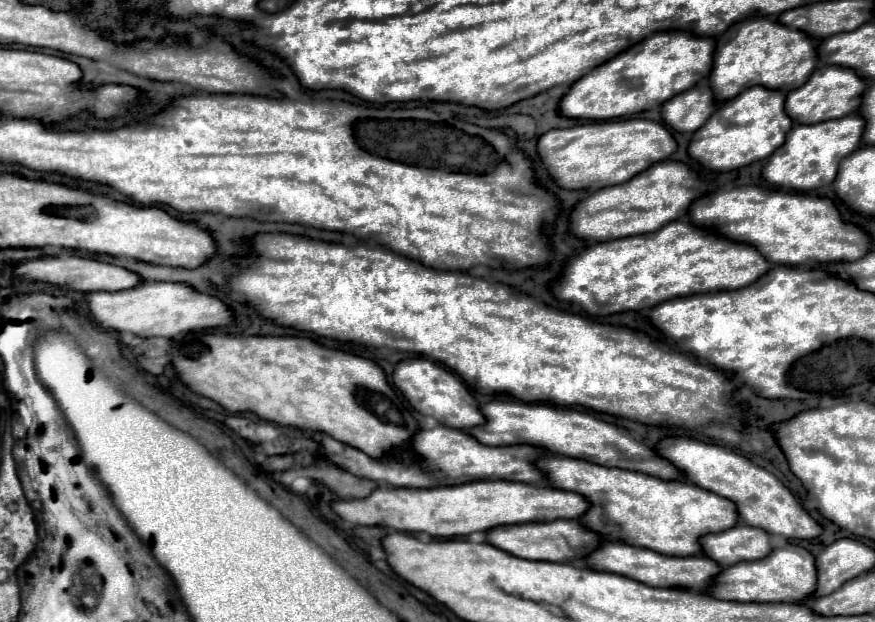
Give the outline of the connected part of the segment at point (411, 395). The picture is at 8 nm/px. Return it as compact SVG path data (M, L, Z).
M411 357L399 361L393 369L393 383L415 411L419 411L421 415L435 417L445 427L469 429L475 425L483 425L485 421L485 417L479 411L479 403L469 395L461 379L455 377L455 373L441 367L439 363L433 363L425 357Z

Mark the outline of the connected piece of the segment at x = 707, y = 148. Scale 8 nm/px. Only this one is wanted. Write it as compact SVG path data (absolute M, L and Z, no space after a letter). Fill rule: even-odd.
M745 89L739 97L725 101L715 109L715 113L701 125L687 147L687 153L703 169L711 173L727 173L753 161L767 159L779 145L783 145L783 133L793 127L785 109L785 93L771 89Z

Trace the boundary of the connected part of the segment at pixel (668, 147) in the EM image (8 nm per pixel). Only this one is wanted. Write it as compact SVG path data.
M619 119L551 129L537 139L541 163L561 189L601 189L603 185L617 185L649 165L667 159L675 149L677 143L667 127L647 119Z

